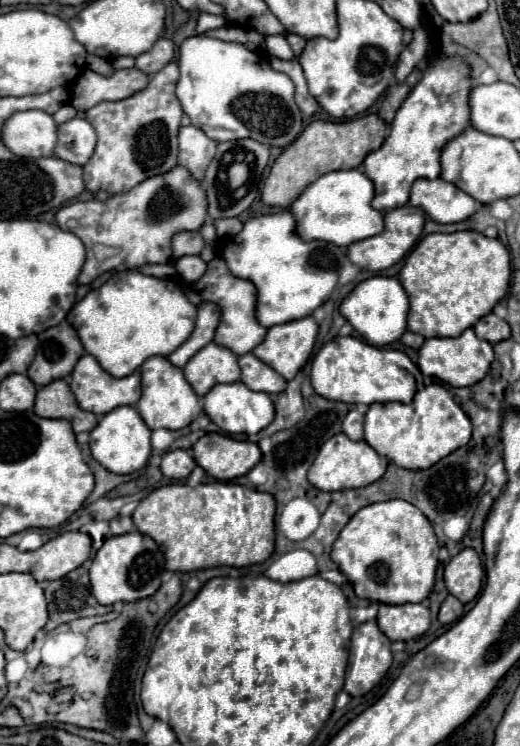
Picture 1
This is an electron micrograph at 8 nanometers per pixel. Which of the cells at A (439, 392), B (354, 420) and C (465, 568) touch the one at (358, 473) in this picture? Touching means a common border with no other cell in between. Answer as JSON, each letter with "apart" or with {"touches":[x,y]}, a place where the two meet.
{"A":{"touches":[376,450]},"B":{"touches":[350,438]},"C":"apart"}

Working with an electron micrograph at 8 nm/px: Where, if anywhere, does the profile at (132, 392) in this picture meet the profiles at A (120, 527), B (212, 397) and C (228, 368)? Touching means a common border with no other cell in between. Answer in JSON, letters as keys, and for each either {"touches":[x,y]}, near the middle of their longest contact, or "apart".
{"A":"apart","B":"apart","C":"apart"}

